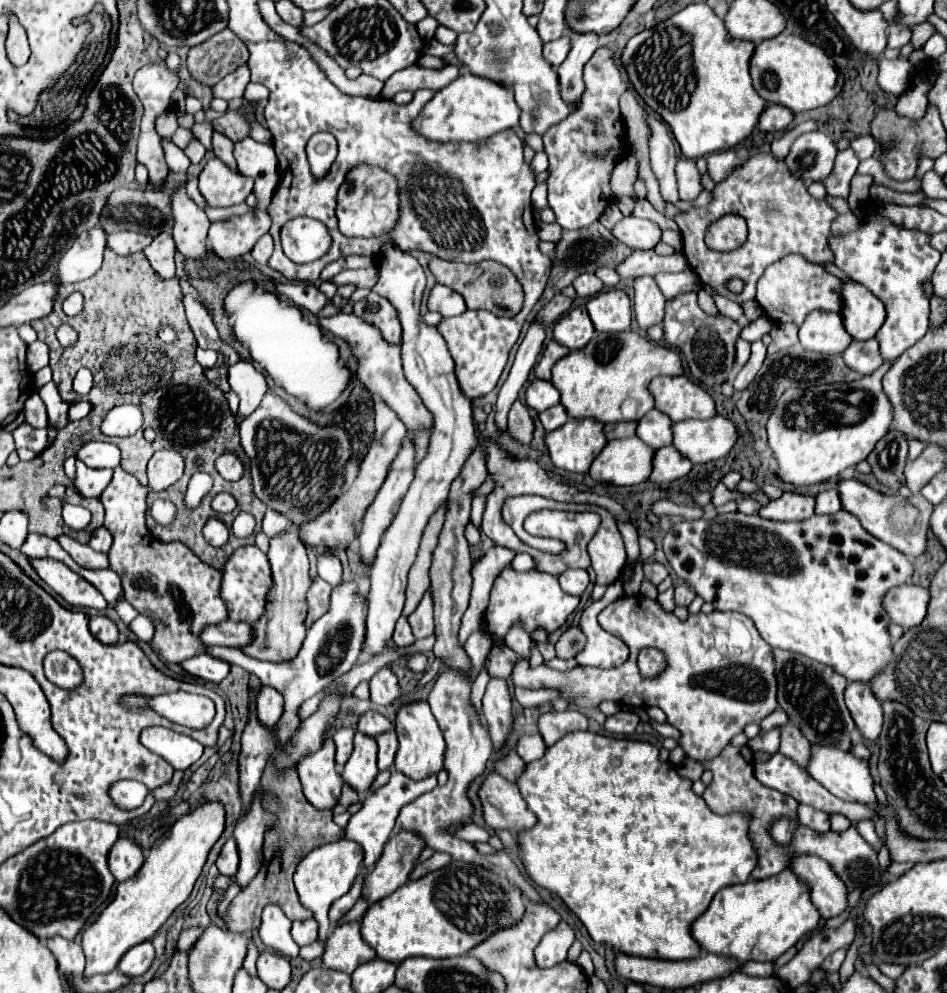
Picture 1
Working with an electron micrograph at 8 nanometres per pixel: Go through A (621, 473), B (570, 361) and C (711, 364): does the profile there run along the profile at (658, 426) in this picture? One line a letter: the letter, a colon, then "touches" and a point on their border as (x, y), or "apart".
A: touches (645, 443)
B: touches (646, 413)
C: apart

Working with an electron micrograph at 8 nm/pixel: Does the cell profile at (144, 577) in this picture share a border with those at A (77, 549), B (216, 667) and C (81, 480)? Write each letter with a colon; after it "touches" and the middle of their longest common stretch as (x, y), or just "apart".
A: touches (107, 561)
B: touches (190, 657)
C: touches (108, 484)

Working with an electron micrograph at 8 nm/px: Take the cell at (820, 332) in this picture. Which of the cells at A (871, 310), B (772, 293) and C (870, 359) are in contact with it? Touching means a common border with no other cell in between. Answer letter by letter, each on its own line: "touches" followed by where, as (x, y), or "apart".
A: touches (844, 327)
B: touches (819, 310)
C: touches (847, 347)

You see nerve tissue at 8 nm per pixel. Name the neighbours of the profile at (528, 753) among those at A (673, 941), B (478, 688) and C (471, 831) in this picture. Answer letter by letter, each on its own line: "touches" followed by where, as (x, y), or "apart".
A: touches (537, 759)
B: apart
C: apart

